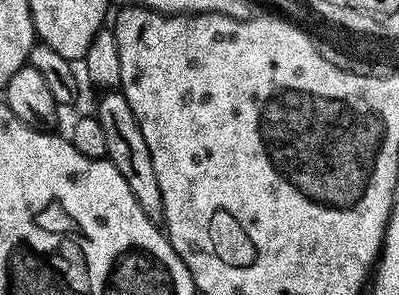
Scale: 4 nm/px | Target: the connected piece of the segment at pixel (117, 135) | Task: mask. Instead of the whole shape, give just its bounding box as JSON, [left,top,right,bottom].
[94,90,164,225]

